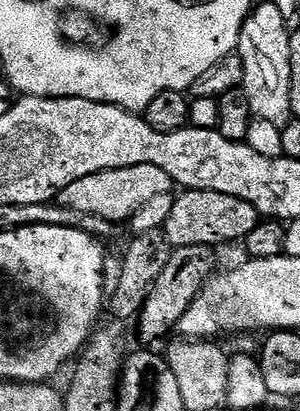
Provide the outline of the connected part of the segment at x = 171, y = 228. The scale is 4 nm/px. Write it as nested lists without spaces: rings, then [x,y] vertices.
[[[184,189],[175,199],[173,212],[169,212],[169,220],[163,225],[163,235],[176,246],[209,246],[219,248],[222,242],[242,243],[257,228],[261,215],[253,204],[241,200],[237,196],[225,196],[225,192],[212,190]]]

